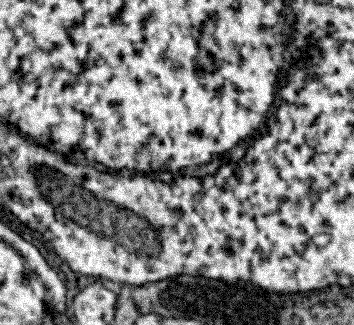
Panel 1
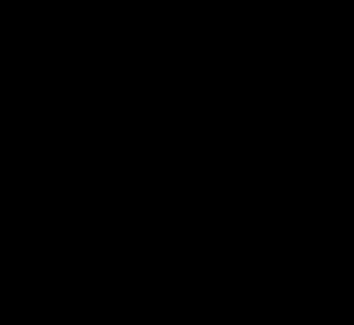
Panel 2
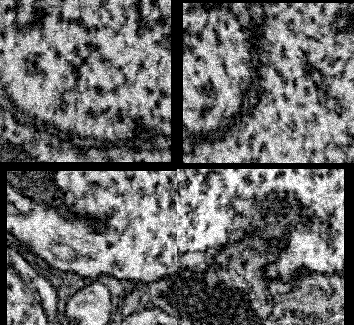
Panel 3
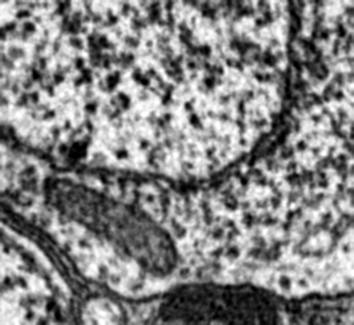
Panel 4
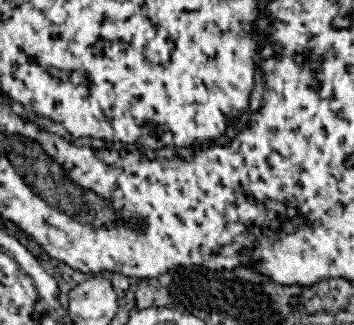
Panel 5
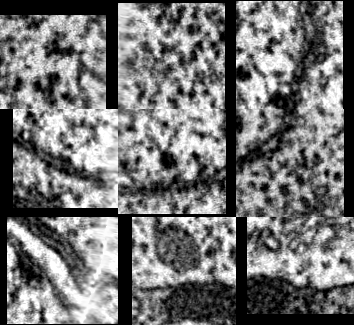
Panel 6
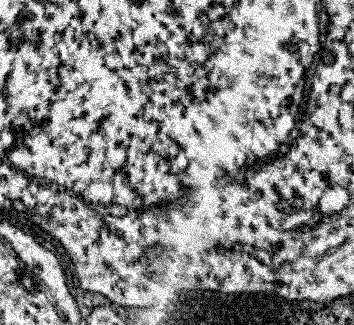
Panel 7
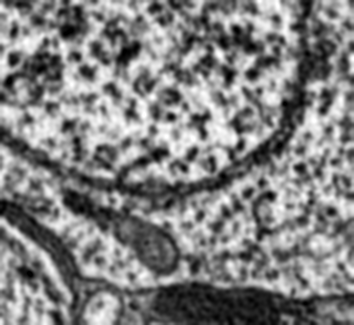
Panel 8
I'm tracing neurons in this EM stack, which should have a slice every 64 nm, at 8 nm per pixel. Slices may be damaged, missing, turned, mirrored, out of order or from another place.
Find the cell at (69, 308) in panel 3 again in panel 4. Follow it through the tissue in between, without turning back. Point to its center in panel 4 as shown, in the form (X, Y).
(103, 317)

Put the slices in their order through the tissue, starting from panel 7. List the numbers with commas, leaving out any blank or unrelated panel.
7, 6, 8, 4, 1, 5, 3

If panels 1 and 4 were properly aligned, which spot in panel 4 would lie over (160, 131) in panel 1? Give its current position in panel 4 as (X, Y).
(164, 130)

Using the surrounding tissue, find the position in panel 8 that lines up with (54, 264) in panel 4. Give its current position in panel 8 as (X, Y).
(54, 268)

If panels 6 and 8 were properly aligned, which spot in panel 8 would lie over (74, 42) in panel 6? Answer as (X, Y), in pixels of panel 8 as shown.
(88, 23)

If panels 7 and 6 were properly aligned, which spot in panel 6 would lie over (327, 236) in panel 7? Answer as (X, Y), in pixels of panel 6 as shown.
(333, 220)

